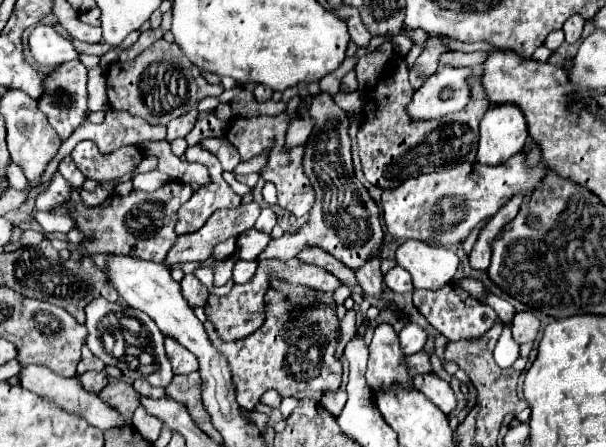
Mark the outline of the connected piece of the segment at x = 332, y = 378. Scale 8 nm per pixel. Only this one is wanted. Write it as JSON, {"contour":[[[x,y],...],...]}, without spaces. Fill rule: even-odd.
{"contour":[[[270,290],[266,306],[270,308],[270,314],[266,314],[262,330],[242,338],[242,342],[222,342],[218,334],[214,334],[214,326],[208,320],[204,322],[210,344],[228,360],[236,402],[246,410],[254,410],[262,392],[270,388],[278,390],[282,396],[294,396],[304,390],[336,392],[342,376],[342,364],[334,358],[334,348],[340,336],[336,310],[330,306],[318,306],[310,312],[296,312],[286,304],[278,290]]]}

